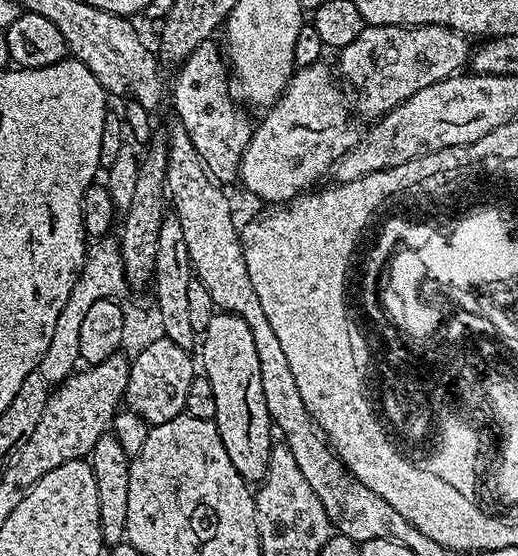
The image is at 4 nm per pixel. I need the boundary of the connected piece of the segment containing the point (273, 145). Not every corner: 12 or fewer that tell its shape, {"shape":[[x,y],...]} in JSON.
{"shape":[[326,63],[296,68],[238,175],[290,203],[355,145]]}

